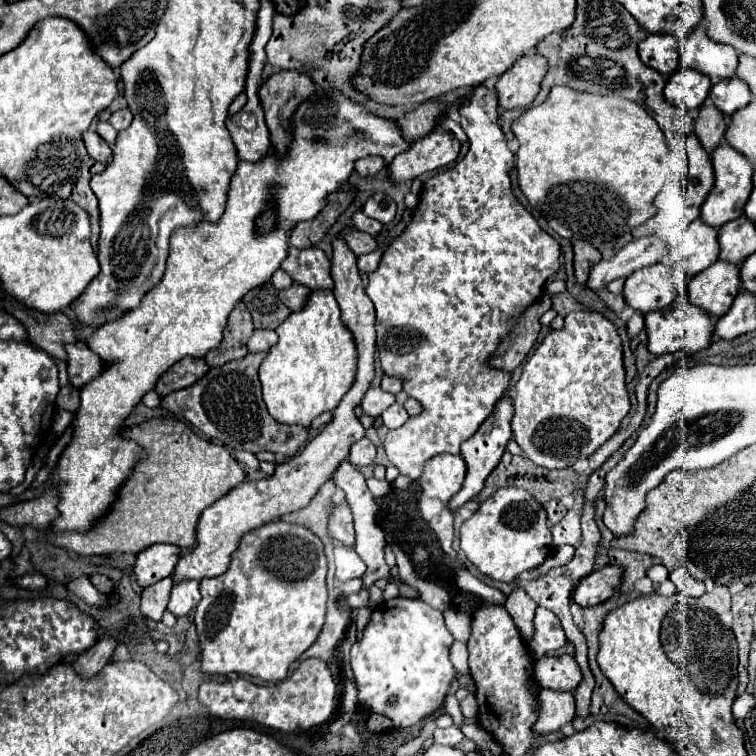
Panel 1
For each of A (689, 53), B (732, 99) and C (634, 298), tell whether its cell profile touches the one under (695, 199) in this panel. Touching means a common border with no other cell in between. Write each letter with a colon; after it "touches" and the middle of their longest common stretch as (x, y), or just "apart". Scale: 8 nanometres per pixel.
A: apart
B: apart
C: apart

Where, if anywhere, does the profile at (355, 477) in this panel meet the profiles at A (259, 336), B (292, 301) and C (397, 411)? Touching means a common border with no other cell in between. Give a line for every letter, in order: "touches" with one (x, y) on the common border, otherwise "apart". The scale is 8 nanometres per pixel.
A: apart
B: apart
C: apart

